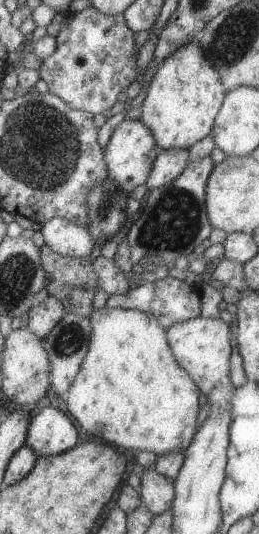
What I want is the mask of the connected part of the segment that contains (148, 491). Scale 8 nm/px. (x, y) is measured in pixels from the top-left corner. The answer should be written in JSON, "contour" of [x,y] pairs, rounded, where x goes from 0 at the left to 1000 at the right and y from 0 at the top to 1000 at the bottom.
{"contour":[[[595,876],[560,878],[541,891],[544,940],[591,963],[622,963],[633,955],[664,951],[672,934],[672,901]]]}

